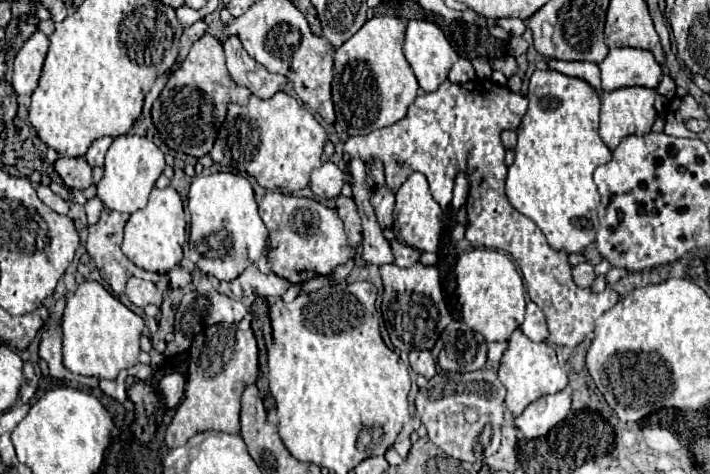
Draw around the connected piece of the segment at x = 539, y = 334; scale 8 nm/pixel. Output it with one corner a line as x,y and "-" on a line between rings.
532,301
526,305
526,319
522,323
522,331
524,331
524,335
528,335
536,343
548,339
546,317
544,317
544,313

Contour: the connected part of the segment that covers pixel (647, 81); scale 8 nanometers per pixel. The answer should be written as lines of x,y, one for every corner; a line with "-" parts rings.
610,49
606,59
598,65
602,89
614,91
620,87
652,87
656,89
662,77
660,65
654,61
654,55
644,49

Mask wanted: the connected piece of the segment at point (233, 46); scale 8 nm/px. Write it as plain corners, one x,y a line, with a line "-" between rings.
230,37
224,43
226,53
226,65
230,71
230,77
242,85
248,87
256,97
270,99
278,91
284,91
286,77
268,73
260,63
256,63
242,47
242,43
236,37

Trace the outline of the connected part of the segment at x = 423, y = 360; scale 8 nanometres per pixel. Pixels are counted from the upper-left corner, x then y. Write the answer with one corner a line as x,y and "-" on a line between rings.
412,351
410,353
410,367
414,373
432,379
436,375
436,361
430,351

